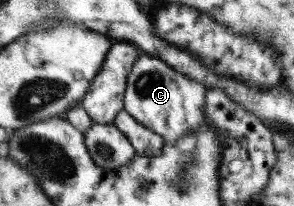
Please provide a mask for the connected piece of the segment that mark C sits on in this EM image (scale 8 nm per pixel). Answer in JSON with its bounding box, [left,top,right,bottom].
[123,53,205,144]

